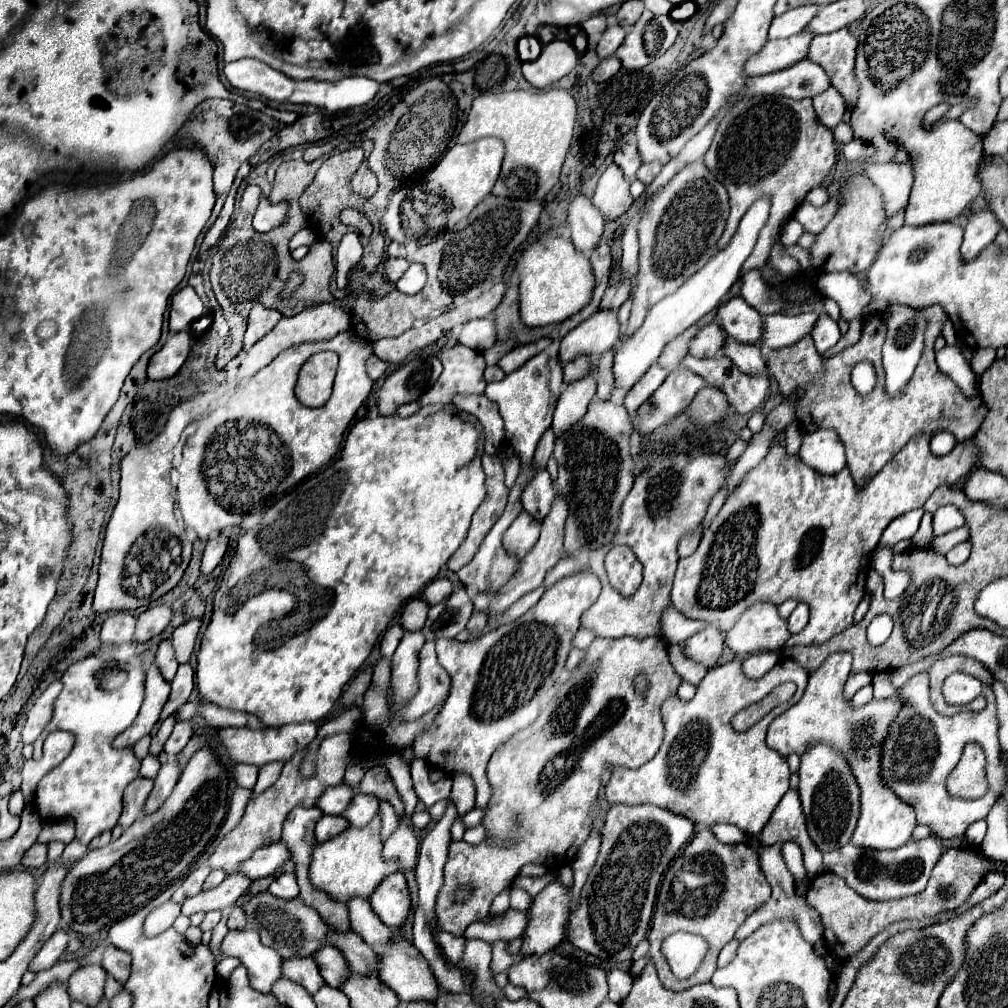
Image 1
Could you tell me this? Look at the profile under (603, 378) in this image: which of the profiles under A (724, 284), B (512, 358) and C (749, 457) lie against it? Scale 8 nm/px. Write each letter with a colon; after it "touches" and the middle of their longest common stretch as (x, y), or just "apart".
A: touches (612, 374)
B: apart
C: apart

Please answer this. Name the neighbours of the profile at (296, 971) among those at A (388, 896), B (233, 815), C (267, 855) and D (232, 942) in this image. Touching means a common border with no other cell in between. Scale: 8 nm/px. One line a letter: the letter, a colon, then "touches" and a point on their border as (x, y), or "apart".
A: apart
B: apart
C: apart
D: touches (280, 968)

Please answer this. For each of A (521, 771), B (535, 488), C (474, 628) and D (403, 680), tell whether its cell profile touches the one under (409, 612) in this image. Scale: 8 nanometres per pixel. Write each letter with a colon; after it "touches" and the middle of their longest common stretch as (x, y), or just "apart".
A: apart
B: apart
C: apart
D: touches (413, 631)

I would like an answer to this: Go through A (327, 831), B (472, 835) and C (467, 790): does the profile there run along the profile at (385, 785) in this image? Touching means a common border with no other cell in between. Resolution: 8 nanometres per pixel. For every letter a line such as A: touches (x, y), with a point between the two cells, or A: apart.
A: apart
B: apart
C: apart

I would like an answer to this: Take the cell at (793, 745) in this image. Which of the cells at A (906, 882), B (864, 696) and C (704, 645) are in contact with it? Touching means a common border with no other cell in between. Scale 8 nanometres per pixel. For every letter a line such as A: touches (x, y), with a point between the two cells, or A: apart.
A: touches (879, 849)
B: touches (858, 707)
C: apart

